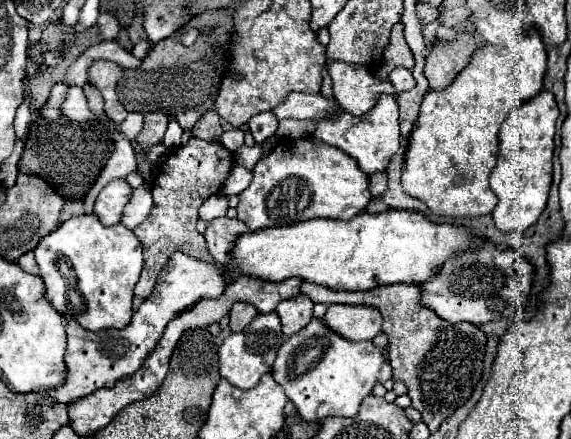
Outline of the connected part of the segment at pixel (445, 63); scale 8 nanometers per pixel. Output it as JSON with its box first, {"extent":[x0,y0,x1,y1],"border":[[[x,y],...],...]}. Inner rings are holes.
{"extent":[424,32,476,90],"border":[[[458,32],[458,40],[454,42],[440,40],[440,46],[434,46],[424,66],[430,90],[444,90],[458,76],[458,64],[466,66],[474,50],[476,42],[466,32]]]}

